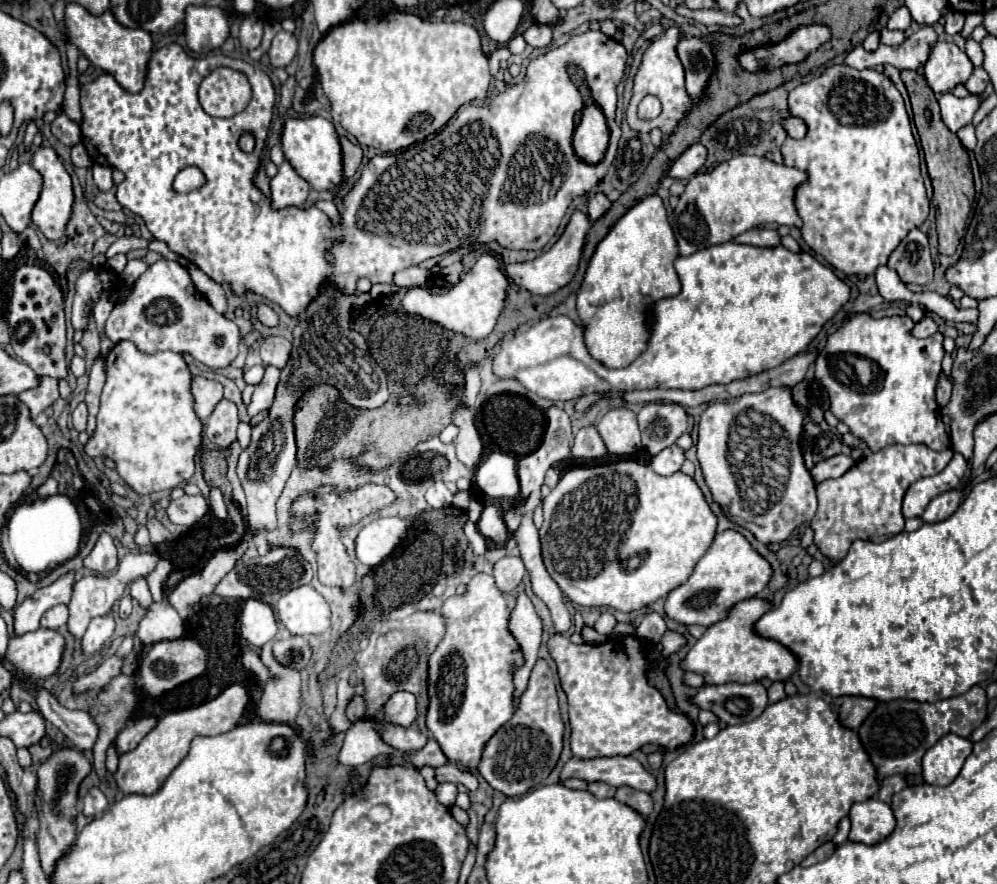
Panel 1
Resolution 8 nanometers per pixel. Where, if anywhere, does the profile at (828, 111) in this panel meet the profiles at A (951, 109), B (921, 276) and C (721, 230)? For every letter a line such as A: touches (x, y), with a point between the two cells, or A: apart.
A: apart
B: touches (899, 242)
C: touches (797, 188)

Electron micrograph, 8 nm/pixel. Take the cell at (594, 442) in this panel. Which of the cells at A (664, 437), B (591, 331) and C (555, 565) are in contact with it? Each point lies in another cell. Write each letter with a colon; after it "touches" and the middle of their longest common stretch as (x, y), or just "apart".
A: apart
B: apart
C: touches (594, 463)

